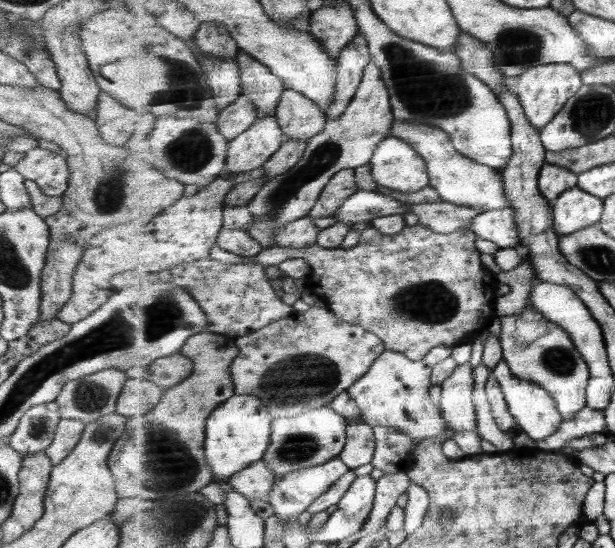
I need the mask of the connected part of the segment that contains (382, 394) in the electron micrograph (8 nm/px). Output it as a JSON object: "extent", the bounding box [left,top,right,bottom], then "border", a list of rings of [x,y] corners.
{"extent":[349,345,454,445],"border":[[[454,345],[435,347],[424,359],[410,359],[404,352],[386,350],[376,361],[371,370],[355,386],[349,389],[350,395],[363,412],[363,421],[374,428],[376,426],[396,427],[412,436],[420,445],[424,440],[440,438],[446,434],[448,421],[443,417],[440,407],[432,401],[433,374],[435,367],[454,353]]]}

